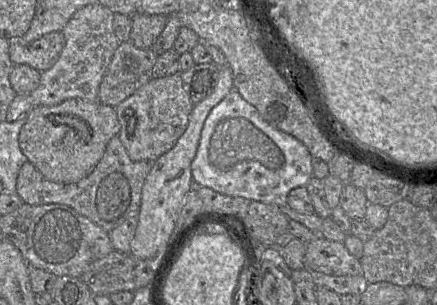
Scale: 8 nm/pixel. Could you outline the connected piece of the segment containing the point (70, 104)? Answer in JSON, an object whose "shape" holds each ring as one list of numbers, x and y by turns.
{"shape":[[68,99,55,106,33,107,21,128,19,145,28,162,49,181,77,183,88,176,102,158,108,142,119,135,115,107,83,99]]}

